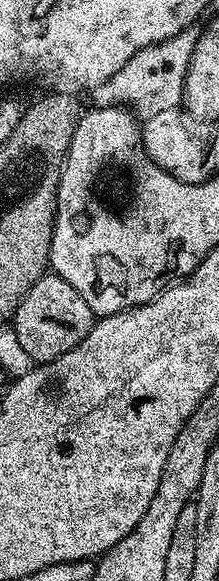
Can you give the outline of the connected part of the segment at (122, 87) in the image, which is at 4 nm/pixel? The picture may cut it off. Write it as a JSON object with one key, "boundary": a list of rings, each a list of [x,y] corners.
{"boundary":[[[189,28],[176,34],[167,42],[157,46],[142,48],[110,80],[106,80],[97,90],[91,91],[90,98],[96,106],[122,106],[131,108],[141,119],[148,119],[158,112],[177,109],[184,101],[184,81],[190,68],[190,60],[194,56],[197,31]]]}

